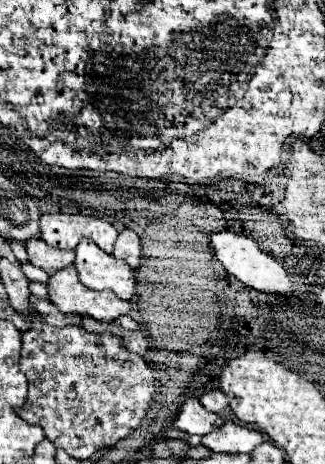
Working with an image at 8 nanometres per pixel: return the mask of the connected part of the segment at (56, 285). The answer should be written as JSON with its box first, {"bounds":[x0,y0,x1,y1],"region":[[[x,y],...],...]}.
{"bounds":[46,265,130,321],"region":[[[72,265],[60,269],[58,273],[50,275],[46,281],[48,287],[48,299],[54,307],[58,307],[60,313],[86,313],[98,321],[114,321],[120,315],[128,315],[130,313],[130,303],[118,299],[112,291],[92,291],[88,287],[84,287],[76,275],[76,269]]]}

